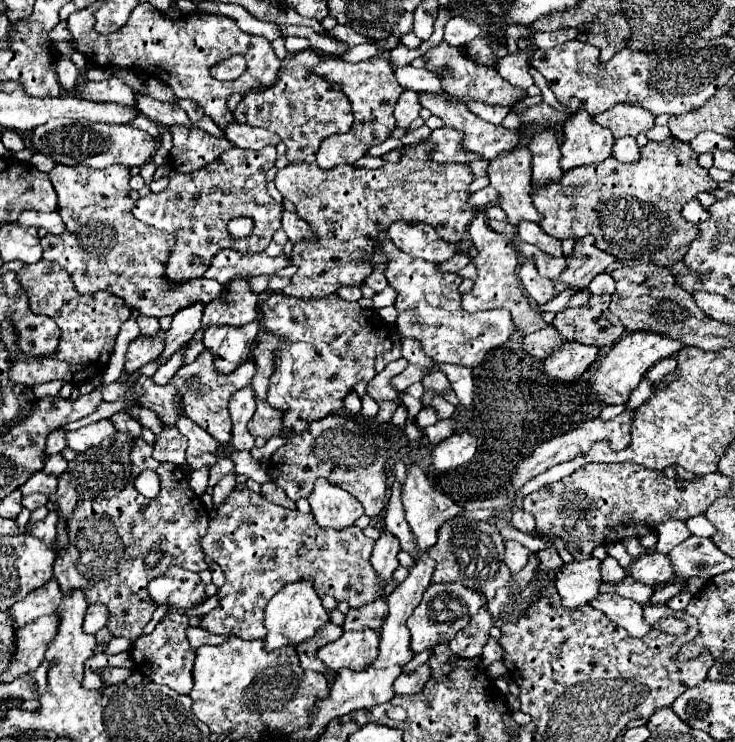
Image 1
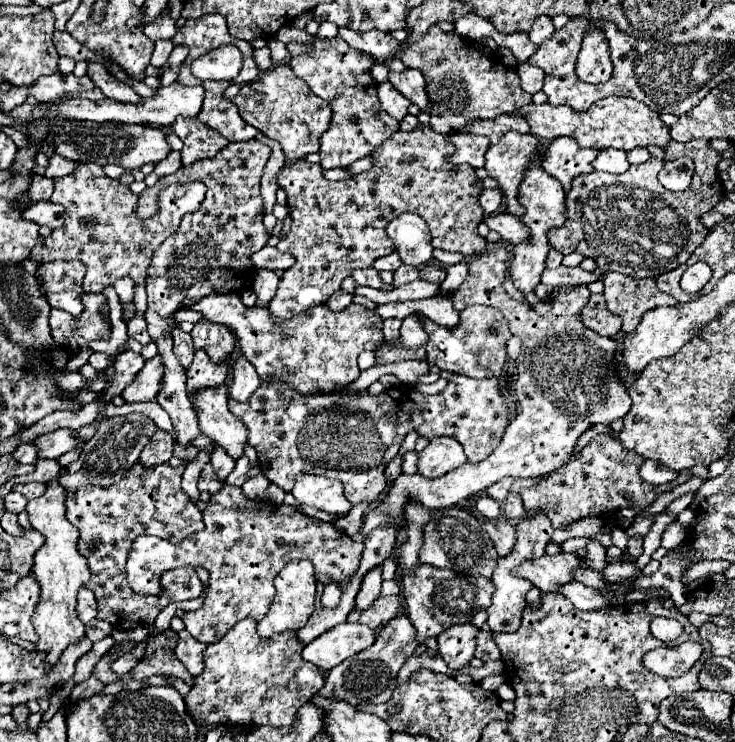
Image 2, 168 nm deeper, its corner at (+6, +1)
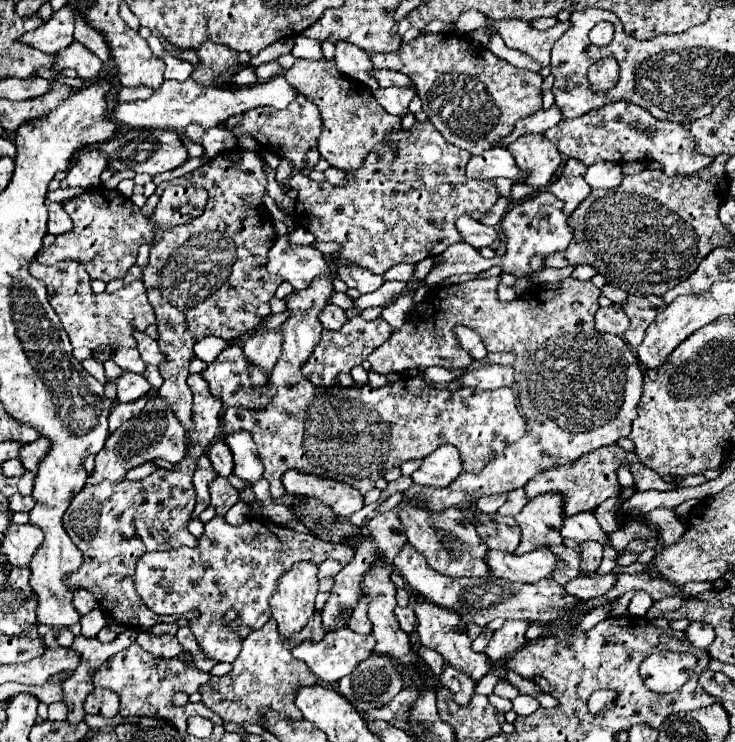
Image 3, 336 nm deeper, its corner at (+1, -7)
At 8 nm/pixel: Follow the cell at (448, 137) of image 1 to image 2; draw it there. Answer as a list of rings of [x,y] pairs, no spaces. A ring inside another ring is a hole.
[[[451,132],[447,136],[451,144],[455,144],[453,156],[449,156],[451,164],[469,164],[473,168],[481,168],[485,164],[485,152],[489,148],[489,140],[477,134],[457,134]]]

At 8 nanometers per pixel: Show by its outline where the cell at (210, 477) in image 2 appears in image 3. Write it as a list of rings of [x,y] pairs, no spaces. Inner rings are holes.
[[[218,476],[210,484],[210,494],[212,494],[212,506],[220,516],[224,516],[238,502],[238,490],[222,476]]]

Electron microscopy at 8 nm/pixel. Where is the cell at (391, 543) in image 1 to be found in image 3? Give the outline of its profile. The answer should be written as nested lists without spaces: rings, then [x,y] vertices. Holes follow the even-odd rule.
[[[362,598],[362,600],[356,604],[354,612],[350,614],[350,620],[346,622],[346,626],[348,626],[350,630],[358,632],[358,634],[370,634],[370,632],[372,632],[372,624],[370,624],[366,612],[368,612],[368,602],[366,602],[366,598]]]

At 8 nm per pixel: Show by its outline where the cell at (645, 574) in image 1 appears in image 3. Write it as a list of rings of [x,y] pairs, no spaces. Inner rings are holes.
[[[614,574],[578,576],[578,578],[574,578],[574,580],[570,580],[566,584],[566,592],[570,592],[570,596],[578,596],[578,600],[586,602],[590,598],[604,596],[614,584],[616,584],[616,576]]]

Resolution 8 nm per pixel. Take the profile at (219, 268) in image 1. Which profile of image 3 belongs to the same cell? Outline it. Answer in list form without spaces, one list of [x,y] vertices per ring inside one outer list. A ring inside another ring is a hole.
[[[290,228],[288,234],[278,236],[276,244],[272,246],[268,256],[268,272],[282,276],[294,286],[294,290],[304,290],[314,278],[326,276],[330,268],[320,250],[314,246],[292,246],[288,238],[292,230],[294,228]]]

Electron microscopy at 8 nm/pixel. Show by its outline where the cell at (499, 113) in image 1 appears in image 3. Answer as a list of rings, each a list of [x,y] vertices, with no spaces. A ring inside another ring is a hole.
[[[612,102],[604,108],[592,110],[574,120],[562,120],[556,128],[544,132],[544,136],[554,142],[566,158],[576,158],[586,166],[592,166],[600,160],[610,162],[648,162],[656,160],[664,166],[664,174],[668,176],[690,176],[702,168],[706,168],[714,158],[694,152],[694,138],[688,128],[682,124],[666,122],[654,118],[640,106],[630,102]]]

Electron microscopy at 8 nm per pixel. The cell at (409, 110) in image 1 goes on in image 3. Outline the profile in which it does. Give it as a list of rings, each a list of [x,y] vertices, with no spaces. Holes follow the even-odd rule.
[[[378,88],[372,92],[378,104],[396,116],[404,116],[408,112],[410,100],[416,96],[416,88]]]

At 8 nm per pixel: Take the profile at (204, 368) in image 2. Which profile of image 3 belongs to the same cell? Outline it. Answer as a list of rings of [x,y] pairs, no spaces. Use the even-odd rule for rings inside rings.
[[[192,374],[188,378],[188,386],[194,396],[194,430],[188,432],[190,446],[184,460],[178,462],[172,472],[158,470],[138,482],[122,480],[118,484],[86,484],[84,490],[72,498],[62,518],[64,530],[84,554],[82,566],[76,572],[70,572],[66,584],[70,584],[70,588],[82,586],[90,590],[108,618],[122,622],[134,630],[138,626],[150,628],[158,622],[176,622],[176,618],[172,616],[154,614],[150,608],[146,608],[146,604],[142,604],[136,592],[134,596],[130,594],[130,590],[134,590],[134,562],[138,562],[138,556],[147,552],[168,551],[179,546],[193,548],[198,544],[198,538],[188,532],[188,522],[196,506],[192,474],[196,470],[196,460],[206,454],[216,436],[222,404],[210,394],[208,384],[200,374]]]

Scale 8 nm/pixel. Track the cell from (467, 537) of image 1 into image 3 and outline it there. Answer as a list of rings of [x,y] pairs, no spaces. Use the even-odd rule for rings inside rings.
[[[414,504],[414,508],[402,508],[402,526],[406,528],[408,542],[426,556],[426,562],[444,576],[488,576],[484,556],[488,552],[476,534],[474,524],[458,512],[458,508],[446,508],[446,512],[426,512],[426,504]]]

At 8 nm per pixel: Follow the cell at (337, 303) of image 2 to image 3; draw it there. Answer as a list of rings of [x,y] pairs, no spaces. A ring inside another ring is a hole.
[[[326,304],[326,308],[322,308],[320,324],[324,330],[338,330],[344,322],[346,322],[346,316],[344,316],[342,308],[338,308],[334,304]]]

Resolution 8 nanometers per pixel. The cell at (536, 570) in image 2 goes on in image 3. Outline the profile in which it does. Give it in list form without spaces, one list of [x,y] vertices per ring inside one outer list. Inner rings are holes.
[[[538,548],[534,552],[528,552],[526,556],[512,556],[512,552],[498,552],[498,550],[488,550],[486,554],[486,564],[490,568],[490,574],[494,578],[506,578],[512,582],[538,582],[540,578],[548,578],[550,572],[556,566],[556,556],[548,548]]]

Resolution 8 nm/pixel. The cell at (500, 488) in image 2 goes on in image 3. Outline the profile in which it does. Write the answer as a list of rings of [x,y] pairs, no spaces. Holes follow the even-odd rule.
[[[498,494],[498,496],[484,496],[482,500],[478,500],[476,508],[480,512],[486,512],[486,514],[494,514],[502,504],[506,502],[506,494]]]

